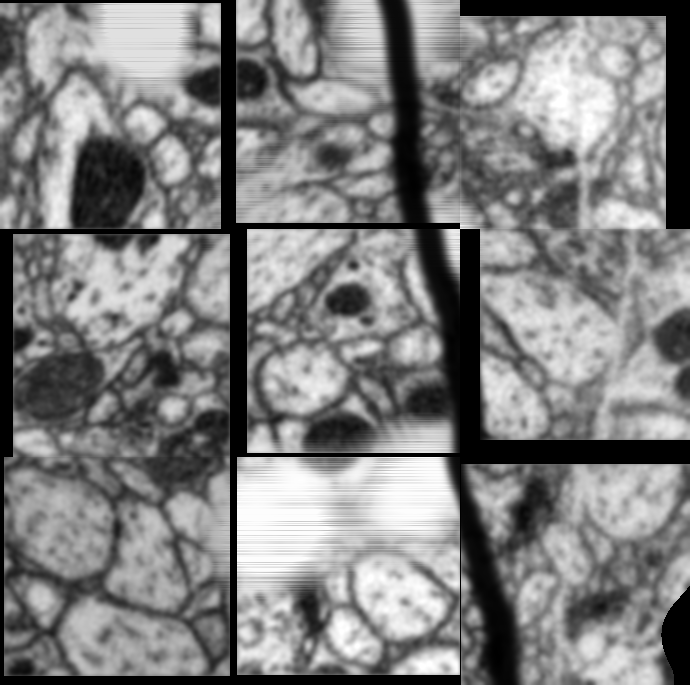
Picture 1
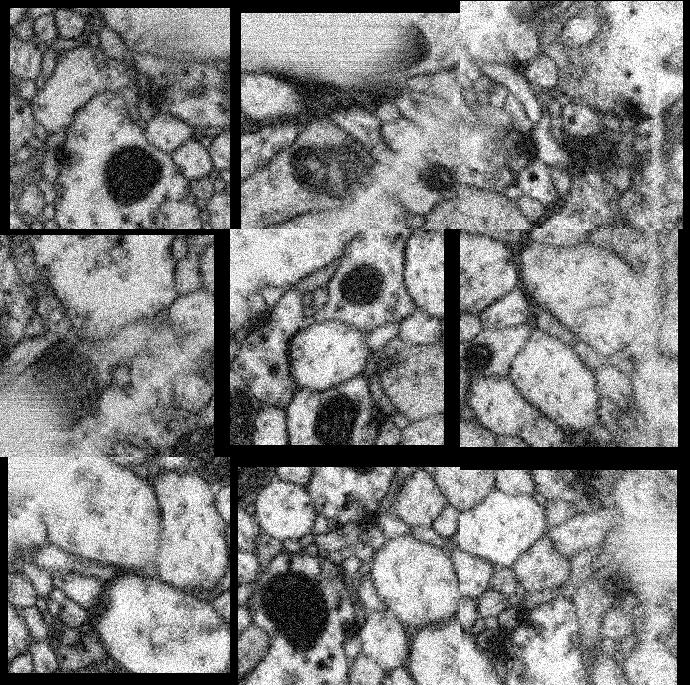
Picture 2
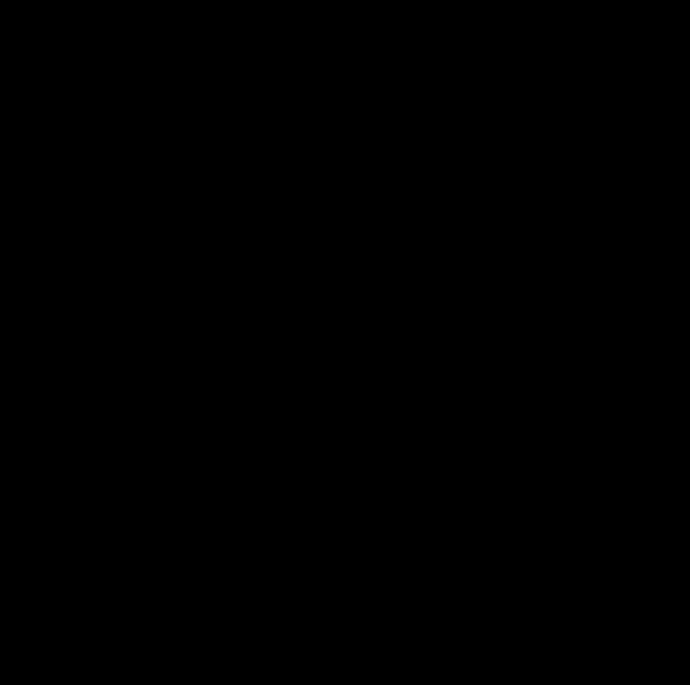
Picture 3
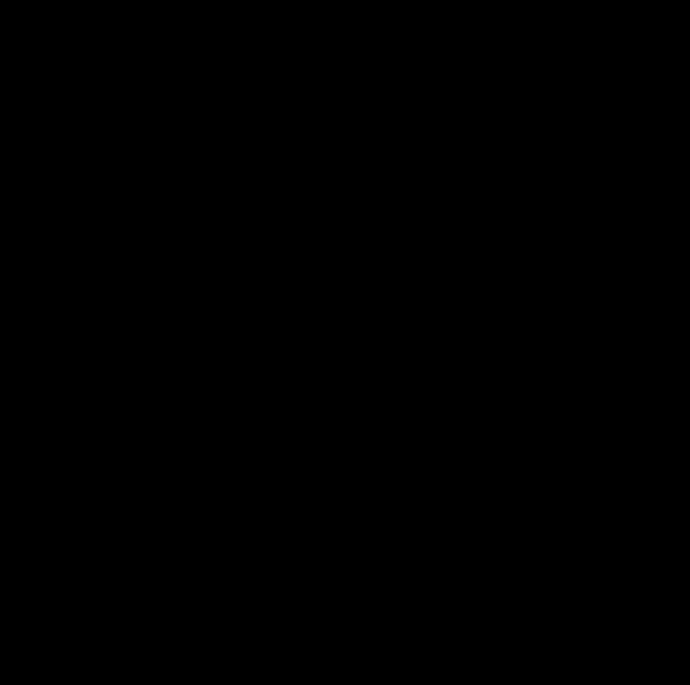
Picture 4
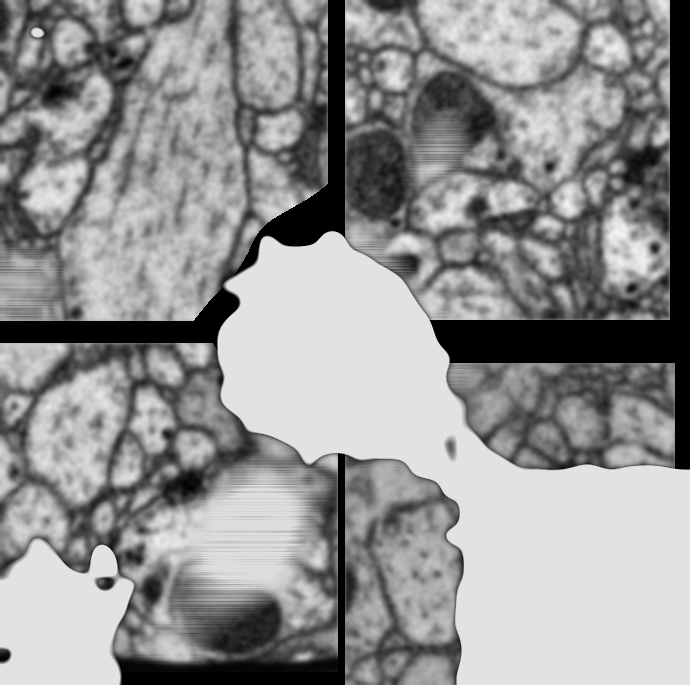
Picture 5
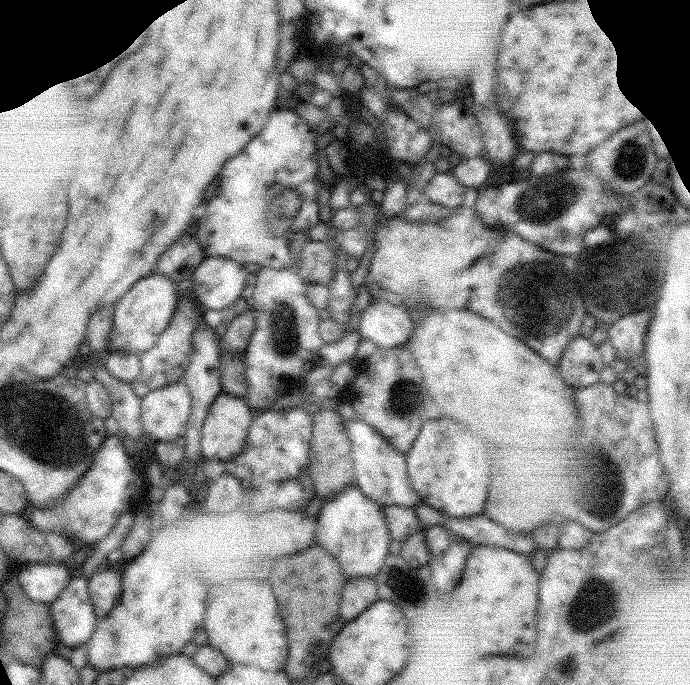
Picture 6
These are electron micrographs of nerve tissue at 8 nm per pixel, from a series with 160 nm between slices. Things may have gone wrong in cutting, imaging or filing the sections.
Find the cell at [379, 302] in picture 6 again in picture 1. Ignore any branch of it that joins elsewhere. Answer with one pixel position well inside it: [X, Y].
[177, 322]

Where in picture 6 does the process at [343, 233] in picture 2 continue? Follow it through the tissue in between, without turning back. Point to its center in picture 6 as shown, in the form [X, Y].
[487, 380]

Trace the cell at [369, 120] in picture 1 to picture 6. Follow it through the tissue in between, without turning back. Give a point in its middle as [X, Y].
[580, 366]

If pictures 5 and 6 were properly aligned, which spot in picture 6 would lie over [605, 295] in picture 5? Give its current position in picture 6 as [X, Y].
[426, 95]

